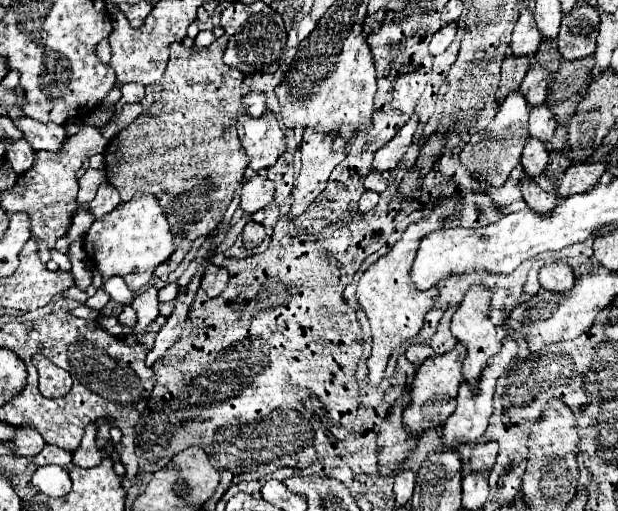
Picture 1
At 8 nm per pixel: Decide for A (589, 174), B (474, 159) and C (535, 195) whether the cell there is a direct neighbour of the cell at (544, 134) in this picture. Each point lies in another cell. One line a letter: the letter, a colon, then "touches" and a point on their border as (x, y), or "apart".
A: apart
B: touches (527, 123)
C: apart

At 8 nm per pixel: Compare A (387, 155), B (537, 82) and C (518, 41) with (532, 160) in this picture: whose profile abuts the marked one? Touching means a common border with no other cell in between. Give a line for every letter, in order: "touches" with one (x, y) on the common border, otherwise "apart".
A: apart
B: apart
C: apart

